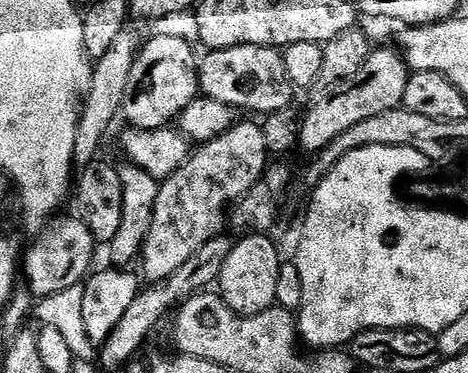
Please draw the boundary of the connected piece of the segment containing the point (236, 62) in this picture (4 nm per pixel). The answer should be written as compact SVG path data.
M235 46L218 52L210 51L209 57L199 64L199 88L202 93L215 102L227 102L227 106L235 106L238 110L245 108L249 112L283 112L295 95L291 78L287 78L287 66L283 66L281 52L275 48L263 46Z

